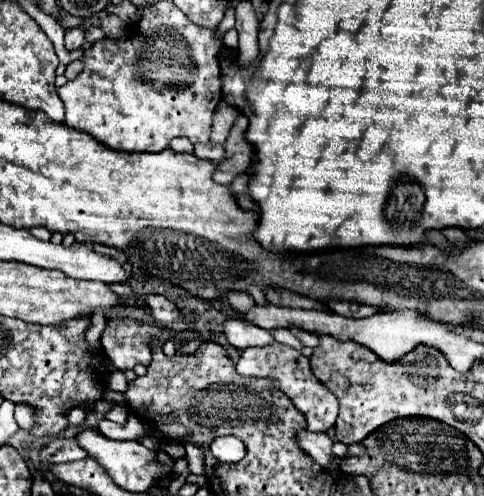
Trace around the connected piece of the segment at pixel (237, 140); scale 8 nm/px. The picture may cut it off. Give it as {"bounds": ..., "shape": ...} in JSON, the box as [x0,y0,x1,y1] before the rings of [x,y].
{"bounds":[213,115,253,185],"shape":[[[239,115],[229,131],[227,141],[223,143],[225,159],[221,159],[221,163],[217,165],[217,169],[213,173],[213,179],[221,185],[229,185],[235,175],[247,171],[247,165],[253,159],[253,147],[249,147],[249,143],[245,141],[247,123],[249,123],[247,117]]]}

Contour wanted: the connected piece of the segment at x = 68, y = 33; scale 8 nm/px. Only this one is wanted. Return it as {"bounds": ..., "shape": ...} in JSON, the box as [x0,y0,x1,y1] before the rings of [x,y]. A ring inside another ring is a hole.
{"bounds":[65,29,85,51],"shape":[[[65,29],[65,49],[73,51],[79,49],[83,45],[85,37],[83,37],[83,29]]]}

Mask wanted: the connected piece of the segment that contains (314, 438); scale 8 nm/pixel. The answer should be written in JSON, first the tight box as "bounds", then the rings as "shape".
{"bounds":[297,429,333,469],"shape":[[[301,429],[301,431],[297,433],[297,445],[299,445],[313,461],[317,461],[321,467],[329,469],[329,465],[331,465],[331,461],[333,461],[333,457],[329,455],[333,441],[331,441],[331,437],[329,437],[327,433],[309,433],[309,431]]]}

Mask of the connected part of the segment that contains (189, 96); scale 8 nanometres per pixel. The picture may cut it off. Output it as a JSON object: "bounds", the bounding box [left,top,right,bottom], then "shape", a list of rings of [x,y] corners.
{"bounds":[59,1,223,153],"shape":[[[173,1],[153,3],[153,7],[141,7],[139,13],[141,19],[137,23],[137,35],[127,35],[119,41],[105,37],[93,43],[91,49],[87,49],[81,57],[83,71],[77,75],[75,81],[59,89],[59,97],[65,105],[65,125],[93,135],[97,141],[115,151],[157,153],[167,149],[173,137],[187,137],[191,143],[207,143],[211,117],[221,99],[219,51],[223,47],[223,41],[215,37],[215,31],[197,27],[195,23],[185,19],[185,15],[175,7]]]}

